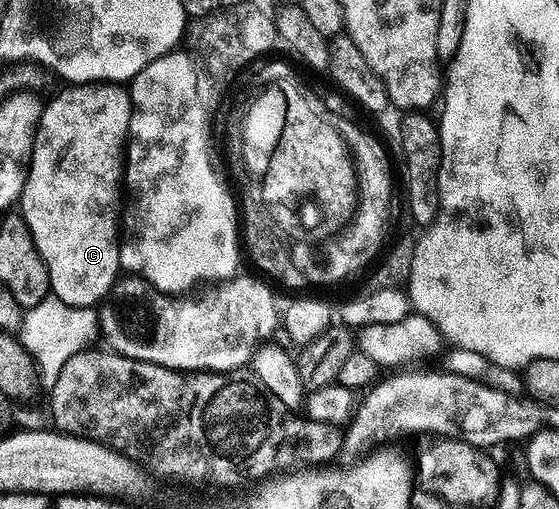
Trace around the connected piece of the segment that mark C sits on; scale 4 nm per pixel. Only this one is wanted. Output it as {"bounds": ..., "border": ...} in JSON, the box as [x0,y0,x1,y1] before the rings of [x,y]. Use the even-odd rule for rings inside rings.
{"bounds":[18,83,132,308],"border":[[[77,83],[65,86],[63,89],[65,91],[58,92],[49,103],[43,104],[40,121],[34,128],[32,154],[26,168],[24,188],[18,200],[18,213],[24,218],[28,232],[32,235],[33,245],[36,246],[36,251],[44,262],[51,294],[60,298],[66,305],[95,308],[96,303],[101,302],[100,304],[103,304],[113,294],[114,288],[122,275],[120,266],[120,236],[122,231],[118,224],[122,219],[122,180],[124,178],[126,144],[128,141],[128,135],[122,135],[122,133],[128,133],[132,113],[126,113],[126,111],[132,111],[132,107],[126,107],[126,105],[132,105],[132,101],[116,101],[114,89],[96,89],[96,83]]]}

